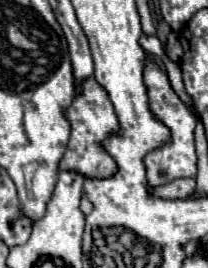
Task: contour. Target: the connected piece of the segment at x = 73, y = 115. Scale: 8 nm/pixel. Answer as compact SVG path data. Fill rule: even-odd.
M93 76L81 82L81 88L77 90L73 104L65 110L65 118L71 124L71 138L59 162L59 172L71 170L79 172L85 178L111 178L117 172L117 162L109 156L107 148L103 146L103 140L109 138L111 134L119 134L119 120L115 116L107 92L103 90L101 84L97 84Z

